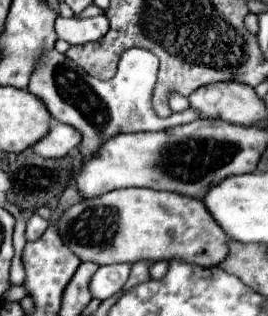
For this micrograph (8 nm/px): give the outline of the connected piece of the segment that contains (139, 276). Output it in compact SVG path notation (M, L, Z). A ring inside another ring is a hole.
M139 261L135 265L131 265L131 275L127 279L127 283L123 285L123 293L127 293L129 289L133 289L139 283L145 283L149 279L149 263Z

